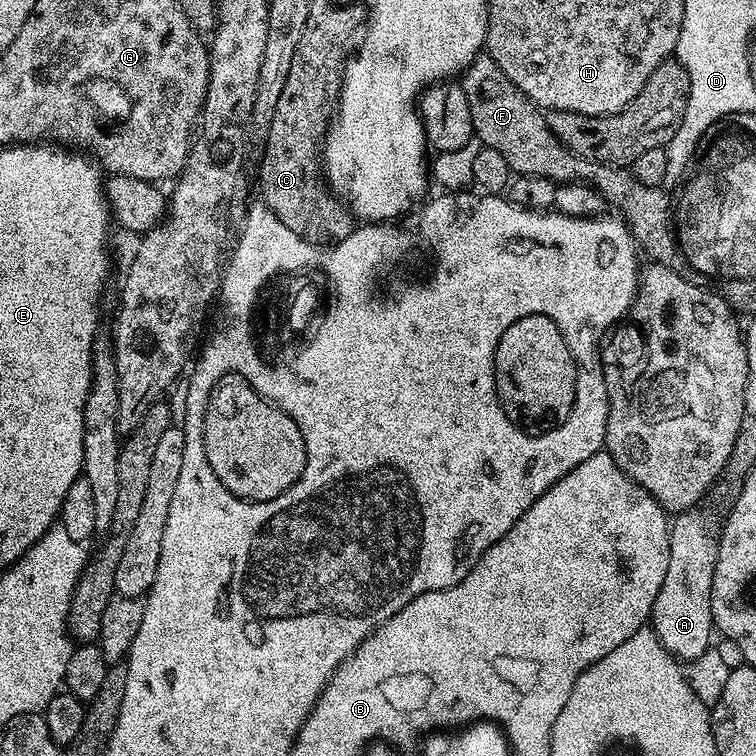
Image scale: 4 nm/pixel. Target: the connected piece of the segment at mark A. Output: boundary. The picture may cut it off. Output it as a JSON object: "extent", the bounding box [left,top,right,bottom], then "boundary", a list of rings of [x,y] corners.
{"extent":[650,510,720,662],"boundary":[[[689,510],[679,513],[671,521],[668,537],[670,538],[670,566],[666,566],[666,578],[662,581],[662,590],[658,590],[658,598],[654,598],[654,606],[650,617],[650,627],[668,655],[675,656],[677,661],[689,662],[698,658],[710,648],[714,640],[712,623],[712,575],[718,562],[718,546],[720,545],[720,528],[718,522],[701,510]]]}

